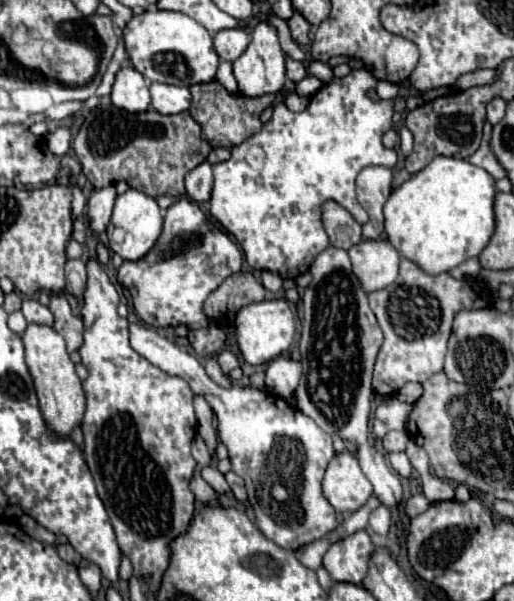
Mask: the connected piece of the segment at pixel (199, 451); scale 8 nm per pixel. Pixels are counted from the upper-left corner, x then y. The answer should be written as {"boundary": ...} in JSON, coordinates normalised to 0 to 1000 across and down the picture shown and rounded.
{"boundary":[[[383,724],[383,727],[375,730],[375,760],[379,760],[379,767],[383,767],[387,780],[411,770],[411,757],[407,757],[407,750],[403,750],[399,734],[391,730],[391,724]]]}

